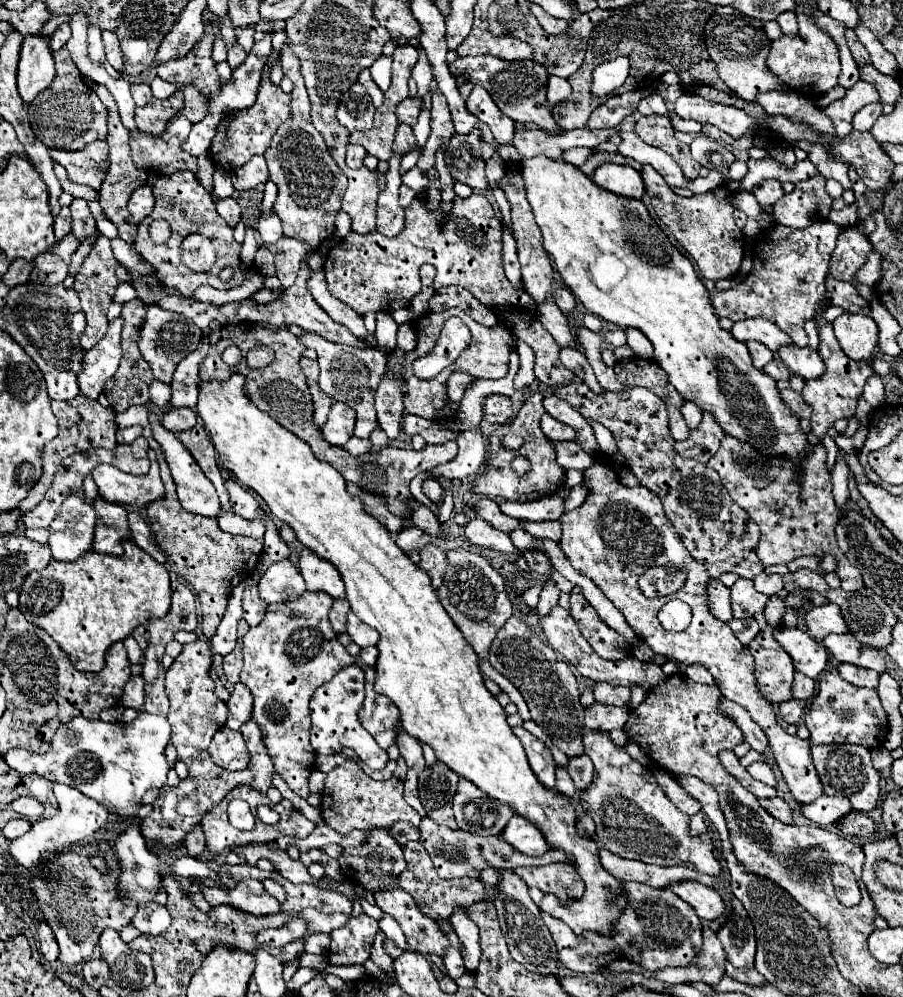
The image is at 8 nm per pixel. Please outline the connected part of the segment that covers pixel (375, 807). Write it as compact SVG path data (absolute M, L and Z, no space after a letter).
M398 757L396 763L398 767L394 775L386 781L370 779L354 761L344 761L336 769L332 769L326 777L322 803L320 803L324 823L342 835L348 835L356 827L384 829L384 827L394 825L396 821L408 821L418 827L422 817L414 809L410 809L410 805L402 797L402 781L406 777L406 763L402 757Z

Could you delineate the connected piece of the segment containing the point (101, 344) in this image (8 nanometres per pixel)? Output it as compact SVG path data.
M118 317L110 323L106 335L90 351L84 351L82 371L78 373L78 385L80 391L90 399L98 399L104 383L118 369L122 357L120 331L122 331L122 319Z

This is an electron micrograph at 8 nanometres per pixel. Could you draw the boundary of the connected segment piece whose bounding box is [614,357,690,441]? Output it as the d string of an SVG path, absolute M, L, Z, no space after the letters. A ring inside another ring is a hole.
M634 357L634 361L618 361L614 365L614 373L616 373L618 381L622 381L622 385L646 387L646 389L654 391L666 403L668 415L670 415L670 433L672 433L674 441L682 441L690 435L690 429L684 423L684 417L680 413L684 399L670 385L666 371L658 363L654 363L650 359Z

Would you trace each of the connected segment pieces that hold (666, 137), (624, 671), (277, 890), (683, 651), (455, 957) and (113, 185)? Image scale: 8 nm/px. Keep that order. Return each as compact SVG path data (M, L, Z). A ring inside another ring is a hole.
M664 115L640 117L638 123L634 125L634 131L642 141L670 153L676 159L676 163L682 167L686 177L692 177L692 179L698 177L700 165L692 159L689 146L674 137L674 127L670 125L670 117L664 117Z
M554 607L550 617L546 617L546 621L542 621L540 625L542 625L542 633L546 635L552 649L556 653L560 653L568 663L572 663L580 675L584 675L592 681L606 681L606 683L624 685L624 687L634 687L636 685L636 687L642 687L644 691L648 691L648 689L666 681L666 675L664 675L662 667L656 665L656 663L646 663L646 661L640 661L636 657L630 657L626 661L602 661L602 657L598 657L594 653L594 649L588 645L588 641L578 631L578 625L572 621L570 611L566 611L562 607Z
M264 879L262 885L264 885L264 887L268 889L268 893L272 893L280 903L286 899L286 891L284 891L284 887L282 887L280 883L276 883L274 879Z
M596 455L594 463L584 471L582 483L588 489L586 501L578 509L564 513L560 517L564 529L560 547L566 553L572 567L580 575L590 577L594 581L594 585L624 615L626 623L636 633L642 633L644 643L648 643L654 649L654 653L672 657L684 665L704 665L706 669L710 669L720 693L726 699L746 707L752 719L764 729L770 747L774 751L774 759L794 799L800 801L802 805L814 803L814 799L818 799L824 791L822 791L822 783L818 781L818 773L812 765L810 743L800 737L788 735L776 721L774 705L762 699L762 695L758 693L752 653L736 639L728 623L722 623L710 613L708 593L706 593L710 575L704 569L704 565L694 561L692 555L682 545L680 537L676 535L676 529L666 519L662 503L656 497L656 493L652 493L644 485L636 485L636 487L622 485L618 473L610 465L608 457L604 455ZM650 567L684 569L688 575L684 587L662 599L644 597L638 589L638 577ZM672 599L686 601L692 607L692 623L682 633L666 631L656 617L660 607Z
M450 947L450 953L446 953L446 961L444 961L444 965L446 965L448 975L450 975L454 981L460 979L460 977L466 973L464 959L462 959L462 955L460 955L454 947Z
M94 85L94 91L98 93L100 101L108 107L108 145L110 145L110 169L108 169L108 175L98 191L100 195L100 205L104 209L104 213L108 215L108 219L118 227L118 237L122 237L126 243L134 243L136 239L136 223L132 221L130 213L128 213L128 199L130 195L134 193L134 189L138 189L140 185L146 183L148 179L148 173L146 171L140 171L140 169L134 169L134 163L130 161L130 145L128 145L128 137L130 137L130 131L120 123L120 117L118 117L118 111L116 111L116 101L114 97L110 95L110 91L102 85Z

